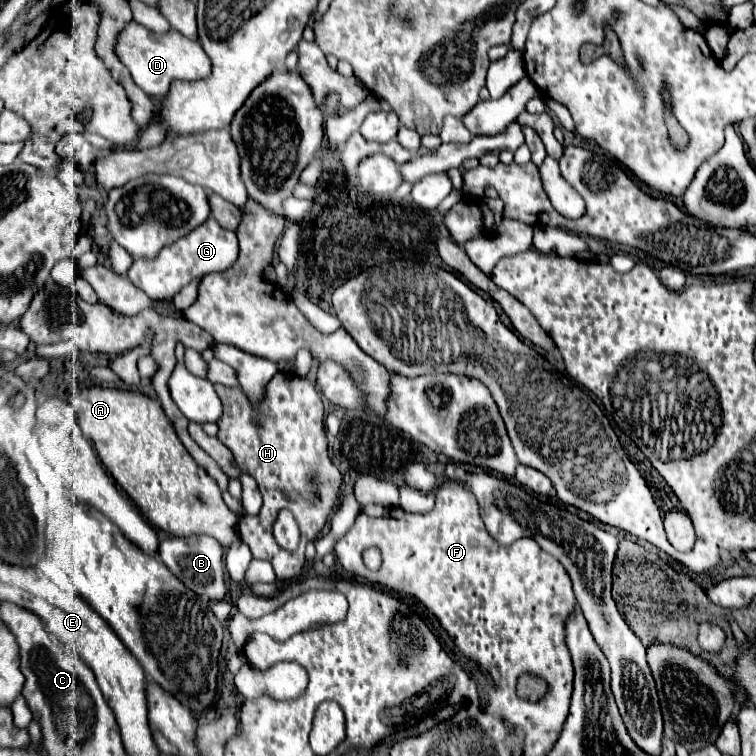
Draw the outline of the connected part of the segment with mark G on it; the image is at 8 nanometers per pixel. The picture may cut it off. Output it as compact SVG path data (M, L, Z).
M208 218L208 222L192 230L188 236L178 238L176 242L164 246L154 260L134 258L128 270L128 278L136 288L146 292L152 300L172 300L194 278L200 278L212 272L224 272L236 262L236 258L238 258L236 234L220 228L220 224L214 218Z

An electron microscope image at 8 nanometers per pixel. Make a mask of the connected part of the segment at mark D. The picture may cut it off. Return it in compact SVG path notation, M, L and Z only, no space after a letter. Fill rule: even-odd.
M130 22L116 44L116 54L122 64L130 70L134 82L150 96L150 98L164 98L170 92L170 84L174 80L198 80L206 78L212 70L210 58L202 50L198 42L184 38L178 30L170 30L170 34L154 34L148 28L142 28L136 22Z

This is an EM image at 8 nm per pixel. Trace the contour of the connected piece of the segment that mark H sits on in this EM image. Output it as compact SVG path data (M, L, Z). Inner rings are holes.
M278 372L272 378L272 382L268 384L266 398L264 398L264 402L260 402L262 406L252 406L240 388L226 388L226 386L214 386L214 388L220 394L220 400L224 406L224 414L218 420L218 426L220 426L218 438L234 452L236 462L242 468L242 472L248 472L252 478L256 478L260 492L264 496L264 506L260 508L260 512L256 516L248 516L248 514L240 516L238 536L250 548L254 558L268 560L274 566L276 578L280 582L290 580L302 572L302 568L306 564L306 558L304 558L306 544L310 540L314 540L318 536L318 532L324 528L328 516L334 512L338 496L344 490L344 480L342 480L338 468L328 458L328 442L326 442L326 432L324 432L324 422L322 422L324 420L322 396L310 378L300 378L300 376L282 374L282 372ZM282 508L292 510L296 522L300 524L302 540L300 540L300 546L296 552L288 552L288 550L280 548L272 536L272 524L276 520L276 514Z

